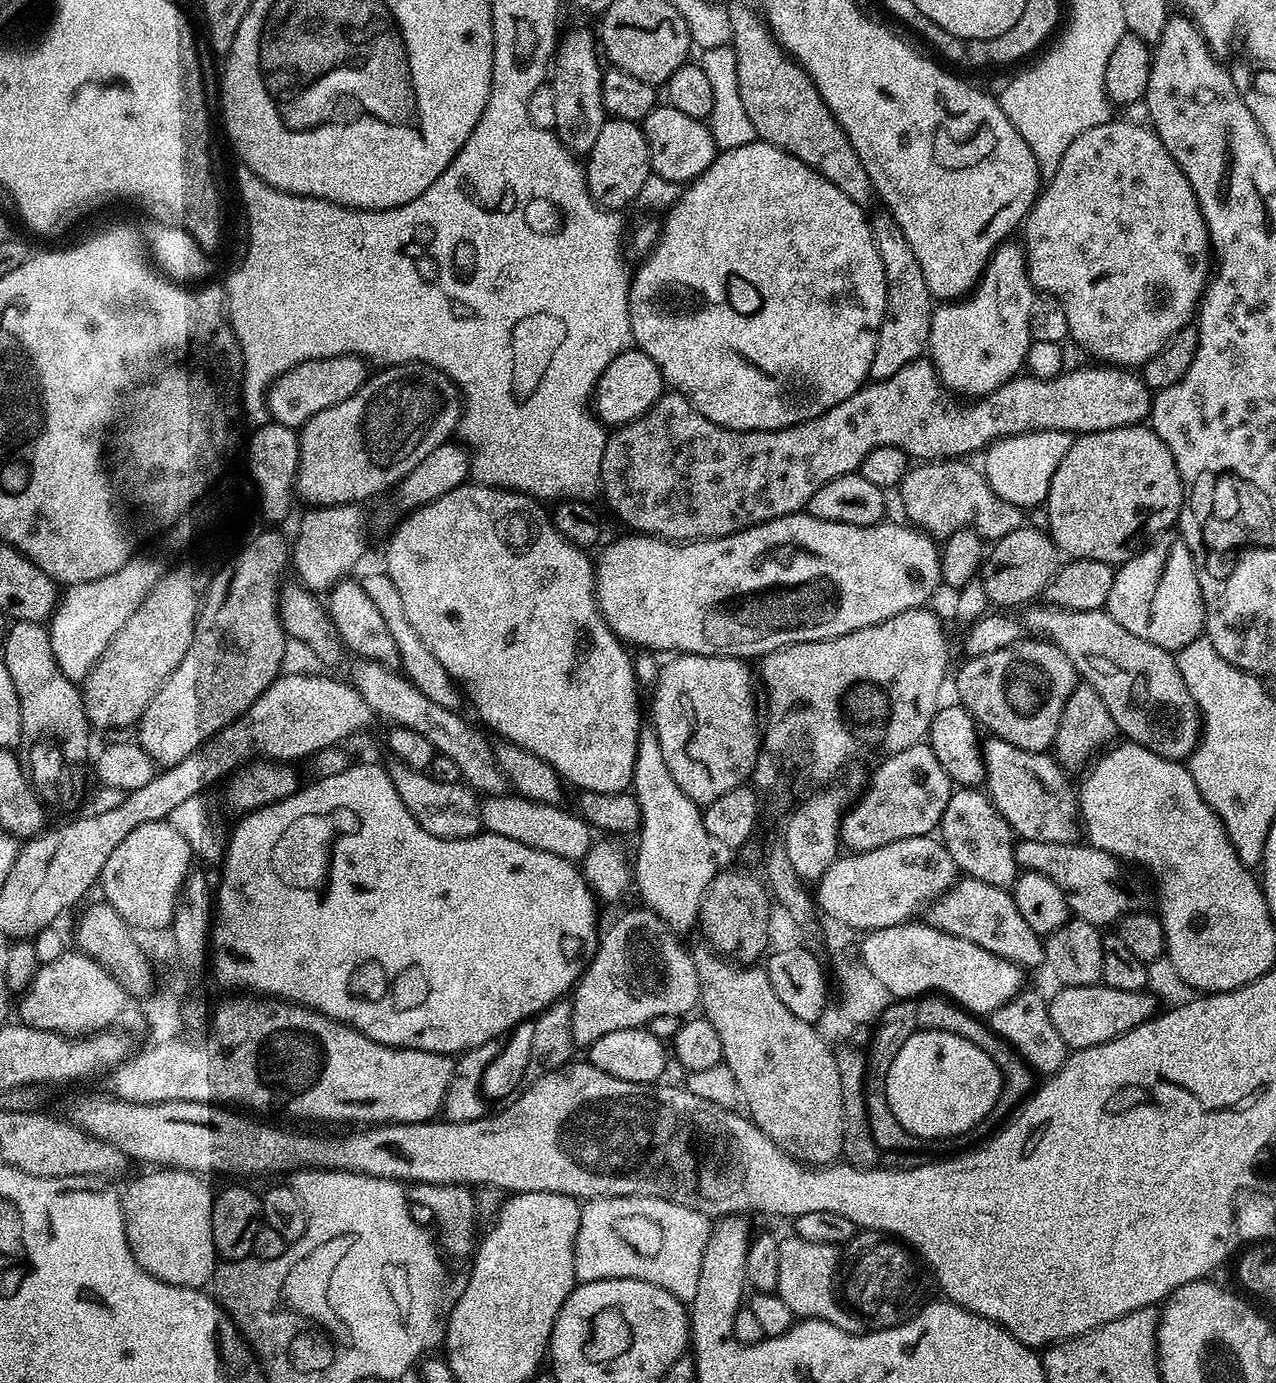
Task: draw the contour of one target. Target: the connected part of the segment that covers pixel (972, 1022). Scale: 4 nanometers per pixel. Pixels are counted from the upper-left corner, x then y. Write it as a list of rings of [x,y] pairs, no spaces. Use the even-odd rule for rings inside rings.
[[[925,994],[915,1001],[915,1006],[916,1023],[921,1029],[929,1028],[930,1030],[942,1030],[950,1034],[958,1034],[962,1038],[974,1042],[974,1046],[978,1046],[982,1049],[998,1066],[1002,1077],[1002,1087],[1000,1089],[1000,1097],[994,1106],[994,1110],[990,1110],[990,1114],[986,1117],[983,1124],[974,1126],[969,1132],[955,1137],[954,1140],[954,1145],[956,1144],[955,1151],[957,1153],[975,1149],[977,1145],[993,1135],[993,1133],[1009,1119],[1013,1109],[1033,1091],[1034,1083],[1032,1084],[1032,1079],[1034,1079],[1034,1073],[1007,1040],[1002,1039],[999,1034],[993,1032],[985,1021],[983,1024],[983,1022],[980,1021],[983,1019],[981,1019],[979,1015],[969,1012],[967,1008],[960,1007],[956,1001],[949,1000],[948,997],[943,994]]]

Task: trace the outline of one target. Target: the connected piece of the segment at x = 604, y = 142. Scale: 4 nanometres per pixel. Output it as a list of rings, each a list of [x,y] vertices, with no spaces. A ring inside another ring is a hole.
[[[605,119],[592,151],[586,157],[586,175],[588,193],[600,207],[624,210],[627,204],[635,205],[642,186],[653,175],[643,127],[635,120]]]

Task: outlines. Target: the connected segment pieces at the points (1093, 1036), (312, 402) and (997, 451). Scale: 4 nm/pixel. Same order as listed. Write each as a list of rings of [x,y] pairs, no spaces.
[[[1103,982],[1069,988],[1060,986],[1057,989],[1057,992],[1048,1000],[1050,1022],[1054,1022],[1054,1030],[1062,1034],[1062,1042],[1066,1042],[1072,1050],[1110,1042],[1122,1033],[1129,1032],[1139,1024],[1151,1020],[1158,1012],[1156,1000],[1148,990],[1143,992],[1114,990],[1107,988]]]
[[[327,356],[321,360],[307,360],[286,370],[268,388],[266,405],[273,421],[297,430],[314,418],[318,410],[326,410],[338,402],[346,402],[368,380],[370,368],[359,356]]]
[[[1050,430],[1049,432],[1024,432],[1021,436],[1007,436],[995,440],[983,453],[982,471],[990,482],[990,488],[998,498],[1018,506],[1021,510],[1029,510],[1035,504],[1043,505],[1048,498],[1050,482],[1054,478],[1054,470],[1066,458],[1066,450],[1070,450],[1074,436],[1071,432]]]

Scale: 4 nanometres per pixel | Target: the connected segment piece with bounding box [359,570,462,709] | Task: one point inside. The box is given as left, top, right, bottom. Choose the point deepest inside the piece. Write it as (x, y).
(425, 671)

